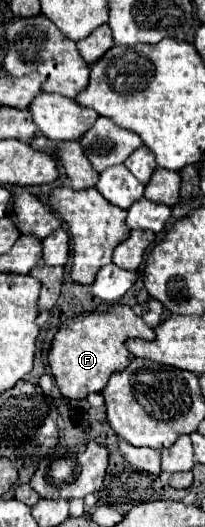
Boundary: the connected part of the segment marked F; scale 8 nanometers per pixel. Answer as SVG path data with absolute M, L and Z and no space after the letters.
M122 307L116 315L92 313L68 319L54 335L48 351L48 365L60 393L68 399L84 399L88 393L100 393L108 377L130 363L130 353L124 347L128 337L154 339L154 331L130 307Z

